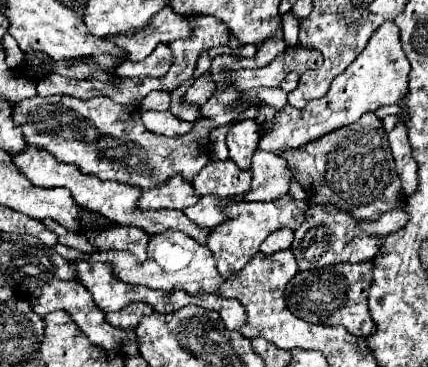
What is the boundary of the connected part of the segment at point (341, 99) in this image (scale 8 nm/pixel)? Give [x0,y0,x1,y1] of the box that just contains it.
[258,21,410,153]

